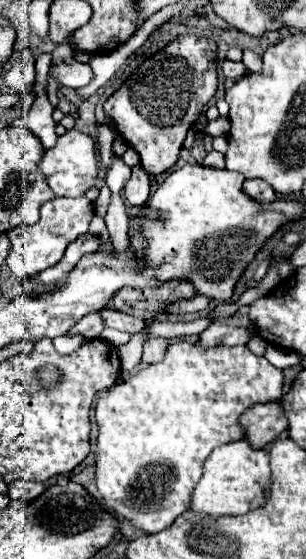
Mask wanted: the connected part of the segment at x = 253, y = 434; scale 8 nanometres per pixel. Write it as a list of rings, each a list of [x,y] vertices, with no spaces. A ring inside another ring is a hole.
[[[270,400],[264,404],[250,406],[242,416],[240,424],[246,430],[246,438],[252,448],[264,448],[274,442],[286,428],[288,420],[282,410],[282,400]]]

